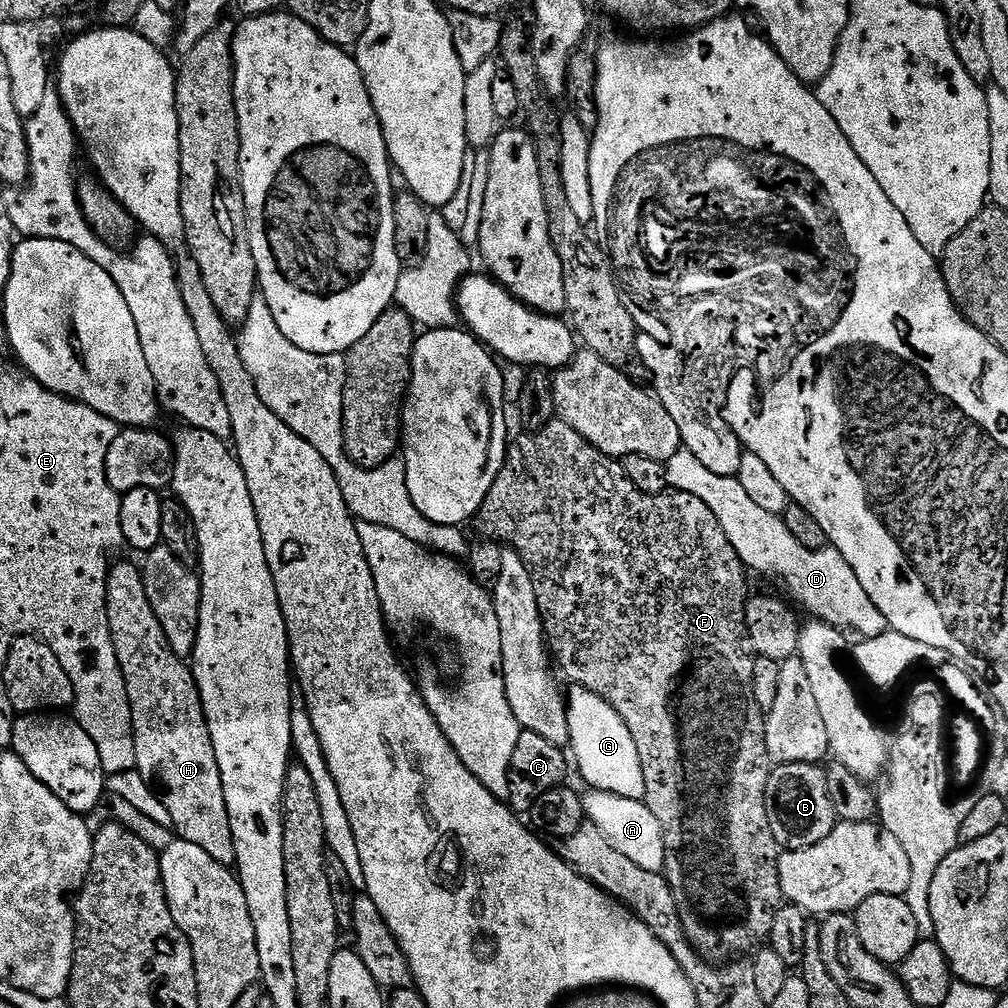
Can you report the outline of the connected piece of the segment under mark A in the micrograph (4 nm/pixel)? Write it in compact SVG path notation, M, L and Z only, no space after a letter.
M592 790L584 796L584 811L587 819L594 826L598 826L602 834L606 834L614 850L626 854L626 858L630 858L630 862L634 862L637 866L642 866L642 870L663 873L666 846L662 826L658 826L658 818L650 814L643 800L631 800L618 794Z

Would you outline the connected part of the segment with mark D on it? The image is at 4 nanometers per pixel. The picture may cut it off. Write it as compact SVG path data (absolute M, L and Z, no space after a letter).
M687 450L676 452L674 458L667 460L666 467L669 489L694 494L694 498L702 498L702 502L714 510L714 518L718 518L722 530L726 530L726 538L730 538L745 569L777 576L788 587L787 595L812 615L809 617L841 630L862 630L862 634L868 637L881 636L889 631L882 610L870 602L870 594L862 590L858 574L854 574L850 562L842 558L837 548L829 546L815 552L802 546L802 542L786 530L781 517L769 514L751 500L737 477L719 476L706 470L706 466L702 466L702 462Z

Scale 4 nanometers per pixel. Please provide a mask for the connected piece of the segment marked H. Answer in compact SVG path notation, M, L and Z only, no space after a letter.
M113 563L108 576L106 592L106 614L110 622L110 634L114 642L114 654L118 654L118 666L126 682L126 694L132 707L132 725L134 726L135 771L154 789L162 806L170 810L171 831L179 839L194 842L194 846L206 850L214 862L235 865L236 851L234 838L230 830L230 814L226 810L226 794L222 790L222 774L218 770L218 758L214 754L214 742L206 722L200 691L192 669L168 645L162 622L146 598L144 573L132 564Z

